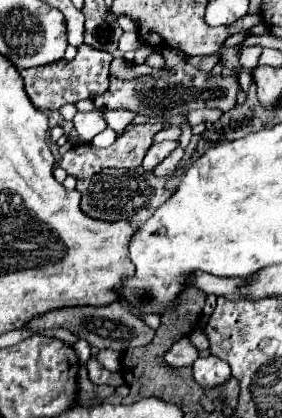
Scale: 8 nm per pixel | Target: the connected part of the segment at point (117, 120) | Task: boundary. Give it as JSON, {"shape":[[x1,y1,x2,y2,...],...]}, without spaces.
{"shape":[[103,110,102,113,108,126,116,132,122,131,136,116,125,110]]}

